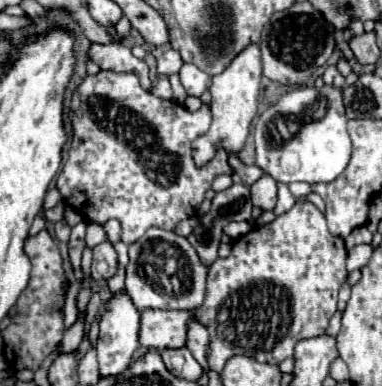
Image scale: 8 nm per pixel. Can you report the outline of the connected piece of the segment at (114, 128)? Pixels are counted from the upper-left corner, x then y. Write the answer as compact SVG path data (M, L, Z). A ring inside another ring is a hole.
M101 71L99 75L89 75L81 85L79 89L73 93L73 99L71 99L71 121L73 121L73 141L71 141L71 151L69 151L69 159L57 179L57 189L61 191L65 203L69 203L73 209L77 209L85 219L93 221L93 223L105 223L107 219L119 219L121 225L123 225L123 243L131 245L135 243L149 227L163 227L167 231L175 231L175 227L179 225L179 221L183 219L189 219L193 215L197 215L197 209L207 193L207 189L211 189L211 183L217 175L221 173L227 173L227 171L233 171L229 165L227 165L227 151L225 149L217 149L215 157L205 163L203 167L197 167L195 161L193 161L193 155L191 155L191 141L195 141L199 135L205 135L209 131L209 125L211 125L211 111L207 105L203 105L199 111L191 113L187 111L183 105L175 103L175 101L165 101L157 95L153 95L151 91L145 91L141 85L139 85L139 77L133 75L133 73L115 73L115 71Z

